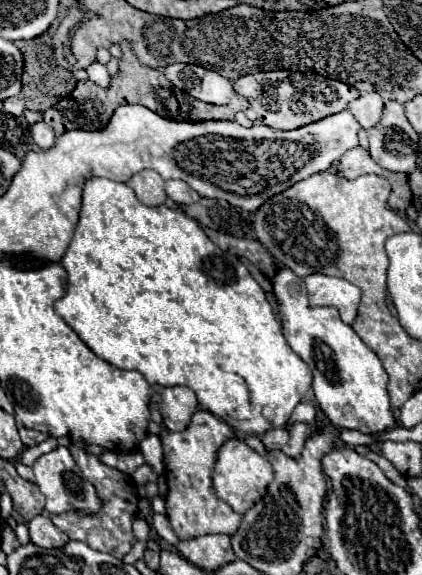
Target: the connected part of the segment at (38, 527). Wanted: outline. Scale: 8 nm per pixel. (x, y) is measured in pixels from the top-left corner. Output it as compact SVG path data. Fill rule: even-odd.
M40 513L36 515L30 523L28 523L28 529L30 529L30 541L38 547L46 547L46 549L58 549L58 547L64 547L64 543L68 543L68 535L64 531L60 531L48 513Z

